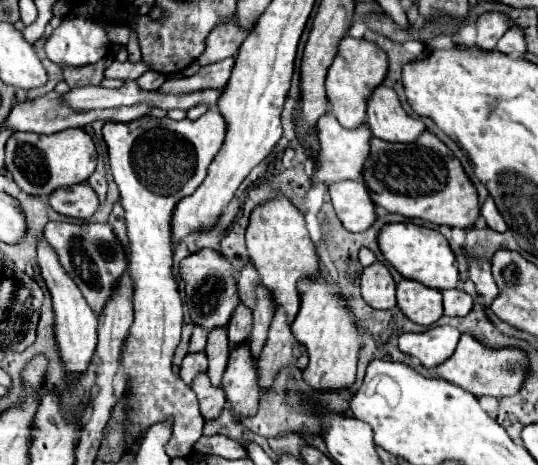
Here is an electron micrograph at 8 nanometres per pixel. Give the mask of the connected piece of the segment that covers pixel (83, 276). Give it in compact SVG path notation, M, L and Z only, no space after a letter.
M47 222L43 230L49 244L57 250L57 256L69 276L75 280L93 312L101 312L113 290L119 284L119 276L127 270L127 252L113 228L105 224L73 224L73 222Z

